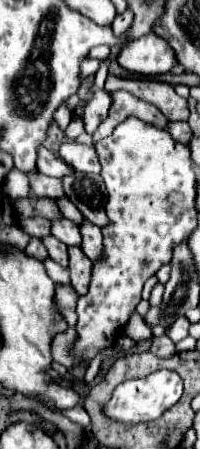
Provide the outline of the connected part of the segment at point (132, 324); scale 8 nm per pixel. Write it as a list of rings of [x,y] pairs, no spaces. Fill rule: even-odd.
[[[134,311],[124,328],[126,336],[138,343],[152,337],[151,329],[144,323],[141,315]]]

